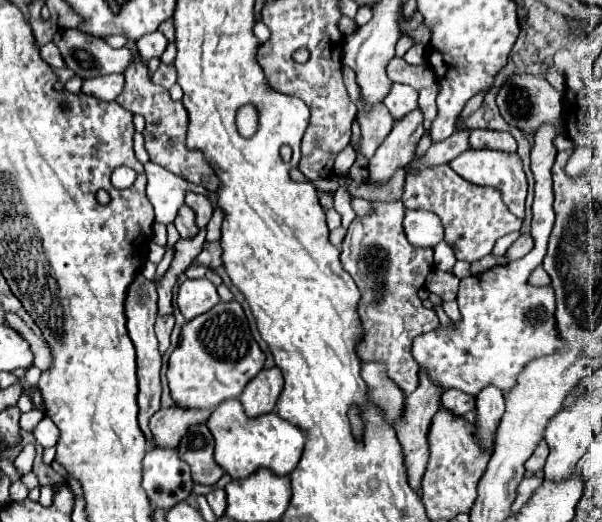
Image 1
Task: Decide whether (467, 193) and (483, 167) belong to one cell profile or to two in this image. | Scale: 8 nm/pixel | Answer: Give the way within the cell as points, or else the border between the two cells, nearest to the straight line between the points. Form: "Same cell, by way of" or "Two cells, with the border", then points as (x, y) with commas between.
Two cells, with the border (449, 165), (461, 178), (468, 180), (471, 184), (494, 186), (497, 190), (500, 190), (502, 201), (505, 202), (510, 213), (522, 219)

